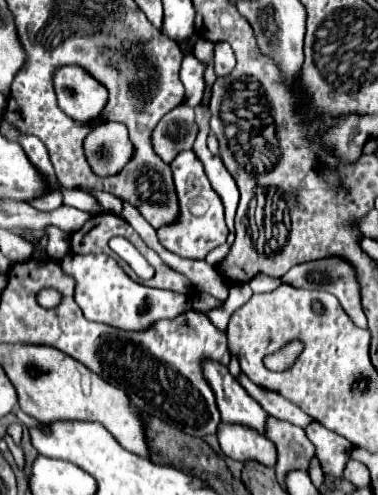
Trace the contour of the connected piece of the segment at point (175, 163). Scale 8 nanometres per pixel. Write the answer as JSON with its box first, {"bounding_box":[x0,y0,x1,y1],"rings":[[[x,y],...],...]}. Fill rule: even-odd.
{"bounding_box":[157,151,227,259],"rings":[[[181,151],[173,161],[171,161],[171,171],[173,171],[173,181],[175,181],[175,191],[179,199],[179,219],[175,225],[175,235],[161,235],[161,227],[157,229],[157,237],[161,245],[187,259],[205,259],[207,253],[211,253],[215,247],[223,245],[227,241],[227,225],[223,219],[223,203],[219,195],[211,189],[211,183],[205,175],[203,165],[199,163],[197,155],[193,151]]]}

